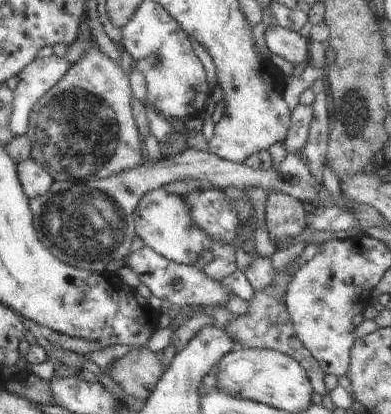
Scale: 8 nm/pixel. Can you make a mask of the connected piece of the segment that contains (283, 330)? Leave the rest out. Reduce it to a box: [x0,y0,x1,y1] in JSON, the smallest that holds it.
[220,262,327,397]

